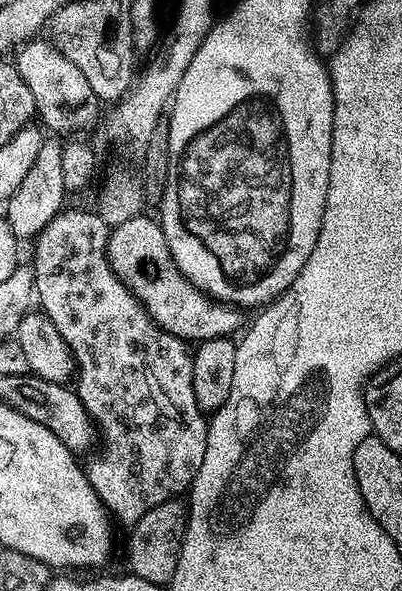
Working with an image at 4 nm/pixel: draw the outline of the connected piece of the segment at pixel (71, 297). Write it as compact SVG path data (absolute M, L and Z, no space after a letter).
M61 209L53 218L45 224L38 235L35 236L36 252L32 255L30 266L34 280L34 295L42 306L43 314L54 321L54 329L62 333L66 345L72 350L74 367L78 374L74 379L74 390L80 396L82 405L90 413L90 417L98 424L99 434L102 436L102 443L108 446L108 452L101 459L96 459L92 464L87 464L86 470L90 485L98 493L98 497L104 502L105 507L117 520L121 519L125 525L131 525L140 520L143 515L150 513L154 505L162 505L162 501L183 496L191 488L198 469L202 469L202 457L206 457L206 437L208 436L209 420L205 412L200 410L194 397L194 385L192 384L192 351L189 344L183 339L166 333L157 323L149 318L144 308L136 298L126 289L122 280L112 272L108 264L108 237L110 227L104 223L95 210L90 211L68 211Z

